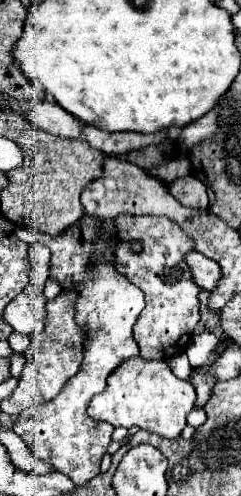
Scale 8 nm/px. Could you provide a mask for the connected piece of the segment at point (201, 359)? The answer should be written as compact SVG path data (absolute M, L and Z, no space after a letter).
M203 332L203 334L195 334L189 338L185 354L189 356L189 362L193 368L199 368L199 364L205 364L209 360L209 356L215 352L219 338L215 338L211 332Z

